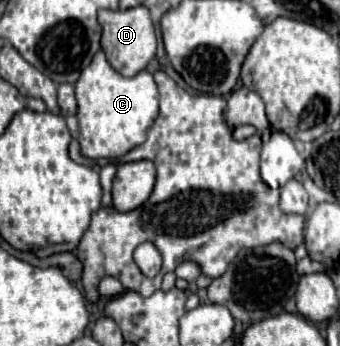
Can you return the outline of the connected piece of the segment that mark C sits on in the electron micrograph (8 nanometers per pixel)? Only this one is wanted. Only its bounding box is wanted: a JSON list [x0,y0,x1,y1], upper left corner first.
[74,51,158,157]

